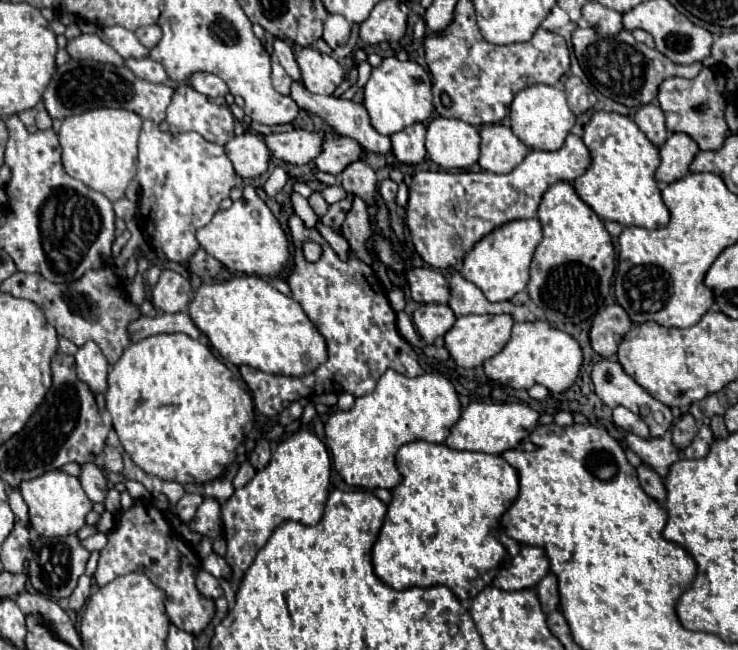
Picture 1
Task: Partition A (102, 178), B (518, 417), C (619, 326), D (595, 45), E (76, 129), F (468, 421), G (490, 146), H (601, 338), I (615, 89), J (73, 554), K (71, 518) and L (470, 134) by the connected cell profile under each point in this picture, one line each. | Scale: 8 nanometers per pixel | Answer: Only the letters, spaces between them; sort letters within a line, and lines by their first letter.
A E
B F
C H
D I
G
J
K
L

